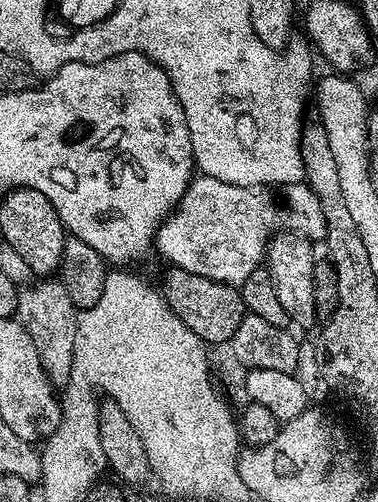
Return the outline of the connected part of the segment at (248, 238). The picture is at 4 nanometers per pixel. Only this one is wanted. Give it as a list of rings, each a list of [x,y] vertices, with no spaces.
[[[199,175],[188,184],[179,204],[159,226],[154,248],[178,269],[239,287],[254,269],[260,268],[271,238],[280,231],[302,233],[315,243],[326,238],[321,199],[303,181],[274,189],[265,185],[234,185]]]

